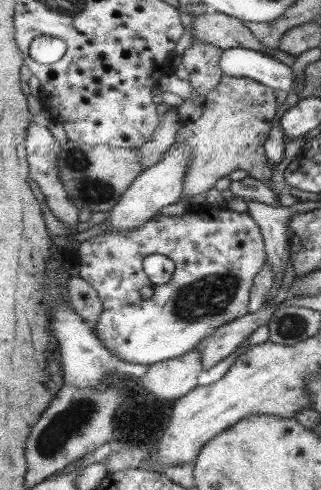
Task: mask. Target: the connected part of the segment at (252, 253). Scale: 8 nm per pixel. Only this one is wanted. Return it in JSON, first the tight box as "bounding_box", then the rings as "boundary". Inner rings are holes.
{"bounding_box":[76,207,266,365],"boundary":[[[217,207],[217,220],[207,214],[183,213],[183,216],[155,214],[147,223],[128,233],[103,233],[76,245],[77,272],[98,294],[102,311],[95,326],[99,340],[112,355],[126,363],[154,365],[191,353],[192,350],[221,326],[248,313],[250,289],[266,260],[265,240],[261,228],[247,213]],[[150,254],[162,254],[175,262],[175,278],[165,286],[155,286],[150,298],[139,297],[139,289],[149,284],[142,269],[142,260]]]}

